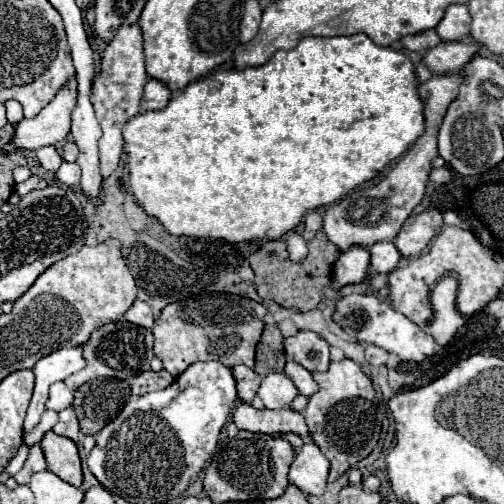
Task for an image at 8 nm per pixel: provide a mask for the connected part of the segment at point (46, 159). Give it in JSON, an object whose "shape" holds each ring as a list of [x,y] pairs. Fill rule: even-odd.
{"shape":[[[43,146],[35,154],[37,154],[37,160],[41,162],[41,166],[45,170],[51,170],[51,172],[55,172],[59,168],[59,164],[63,162],[61,156],[59,156],[59,152],[53,146]]]}

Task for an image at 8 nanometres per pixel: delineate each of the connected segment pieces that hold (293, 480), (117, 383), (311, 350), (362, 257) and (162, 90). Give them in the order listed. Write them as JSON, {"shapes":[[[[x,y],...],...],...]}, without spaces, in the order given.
{"shapes":[[[[305,444],[297,454],[288,472],[289,483],[297,486],[305,494],[321,496],[325,492],[329,474],[327,458],[315,448],[315,444]]],[[[95,378],[75,390],[73,408],[83,434],[97,434],[125,406],[131,390],[125,380]]],[[[299,330],[295,336],[285,338],[285,356],[309,372],[329,368],[329,344],[311,330]]],[[[363,246],[349,248],[341,252],[339,260],[333,268],[333,284],[337,288],[347,286],[351,282],[367,282],[369,278],[369,252]]],[[[149,80],[145,84],[145,90],[143,90],[143,98],[141,98],[141,112],[147,112],[147,110],[161,110],[167,106],[171,98],[171,90],[159,82],[159,80]]]]}

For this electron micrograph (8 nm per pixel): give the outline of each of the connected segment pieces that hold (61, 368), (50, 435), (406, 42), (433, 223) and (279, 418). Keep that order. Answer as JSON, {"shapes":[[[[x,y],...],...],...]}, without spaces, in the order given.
{"shapes":[[[[63,348],[57,350],[45,358],[41,358],[33,372],[37,376],[35,380],[35,392],[23,422],[23,434],[29,434],[41,420],[41,414],[45,412],[45,400],[47,400],[47,390],[53,382],[65,380],[73,372],[79,372],[83,368],[83,348]]],[[[53,430],[45,432],[41,440],[41,448],[47,460],[47,466],[53,474],[57,474],[61,480],[81,486],[83,472],[81,472],[81,460],[77,452],[77,444],[69,438],[57,436]]],[[[425,30],[425,32],[419,32],[419,34],[413,34],[413,36],[405,36],[401,38],[403,46],[407,50],[415,50],[415,52],[423,52],[423,50],[429,50],[433,46],[437,46],[441,42],[441,38],[437,36],[435,30]]],[[[425,210],[417,216],[409,216],[395,238],[395,246],[403,258],[417,256],[443,226],[443,218],[437,210]]],[[[239,402],[233,412],[233,422],[239,430],[249,432],[261,432],[261,434],[277,434],[277,432],[295,432],[305,442],[311,442],[311,436],[307,432],[307,424],[299,412],[293,412],[291,408],[281,410],[257,410],[251,404]]]]}

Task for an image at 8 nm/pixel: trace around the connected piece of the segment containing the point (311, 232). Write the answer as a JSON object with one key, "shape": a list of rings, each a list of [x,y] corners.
{"shape":[[[311,210],[311,212],[305,216],[305,222],[303,222],[303,226],[305,226],[305,230],[303,230],[303,238],[305,238],[305,240],[313,240],[315,234],[317,234],[317,230],[321,230],[321,224],[323,224],[321,212]]]}

